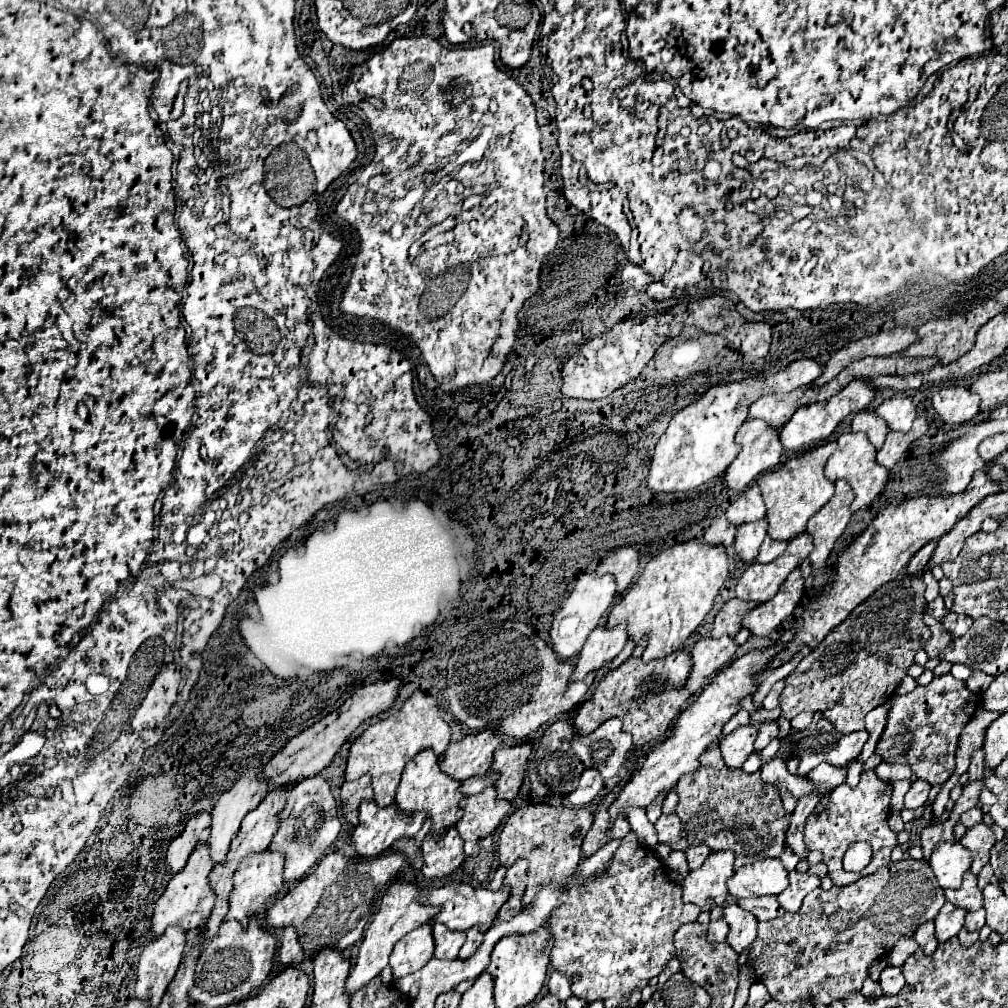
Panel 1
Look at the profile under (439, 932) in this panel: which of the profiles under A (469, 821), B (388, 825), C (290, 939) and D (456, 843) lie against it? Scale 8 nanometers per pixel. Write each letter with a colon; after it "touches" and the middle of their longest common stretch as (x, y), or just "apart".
A: apart
B: apart
C: apart
D: apart

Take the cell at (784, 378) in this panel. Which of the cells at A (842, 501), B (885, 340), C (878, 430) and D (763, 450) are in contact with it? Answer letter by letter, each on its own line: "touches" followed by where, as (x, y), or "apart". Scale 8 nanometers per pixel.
A: apart
B: touches (821, 374)
C: apart
D: touches (738, 444)

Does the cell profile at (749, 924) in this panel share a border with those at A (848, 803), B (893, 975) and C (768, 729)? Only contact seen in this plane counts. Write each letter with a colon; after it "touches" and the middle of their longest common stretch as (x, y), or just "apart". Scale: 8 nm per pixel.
A: apart
B: apart
C: apart

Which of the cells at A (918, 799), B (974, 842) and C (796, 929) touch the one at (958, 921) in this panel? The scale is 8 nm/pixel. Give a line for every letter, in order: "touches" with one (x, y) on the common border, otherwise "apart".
A: apart
B: apart
C: touches (939, 910)

